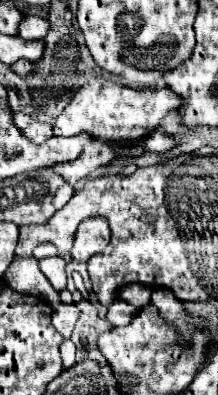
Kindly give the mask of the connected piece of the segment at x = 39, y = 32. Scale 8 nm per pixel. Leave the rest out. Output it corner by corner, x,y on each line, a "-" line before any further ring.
26,16
20,22
20,38
22,40
44,39
50,29
48,19
40,16

